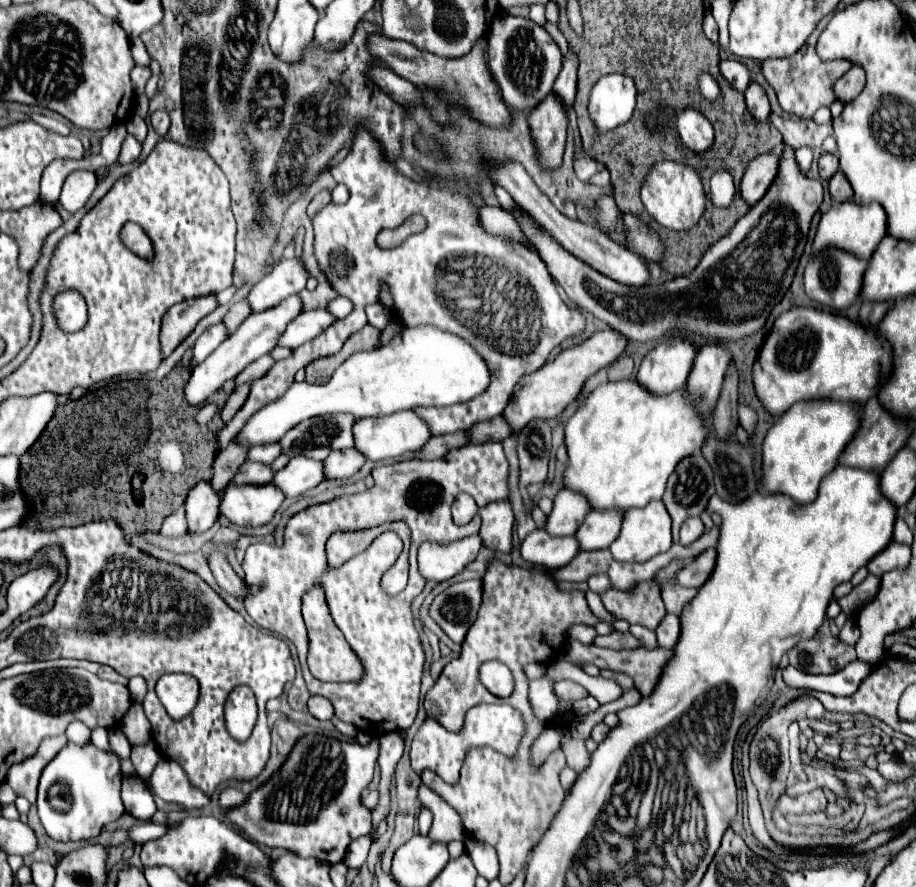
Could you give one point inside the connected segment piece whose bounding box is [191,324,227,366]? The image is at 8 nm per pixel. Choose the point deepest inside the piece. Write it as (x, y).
(214, 335)

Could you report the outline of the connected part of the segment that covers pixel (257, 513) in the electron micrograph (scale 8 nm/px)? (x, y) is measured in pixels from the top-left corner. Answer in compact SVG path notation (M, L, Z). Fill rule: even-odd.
M271 484L227 486L221 502L221 516L231 524L259 528L271 522L285 496Z

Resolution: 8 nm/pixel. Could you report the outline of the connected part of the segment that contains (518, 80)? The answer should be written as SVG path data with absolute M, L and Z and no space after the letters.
M501 12L501 16L491 22L487 40L491 72L501 86L503 100L515 108L531 110L533 104L539 104L539 100L551 92L555 76L559 74L563 56L557 42L543 26L535 24L533 20L511 16L507 12Z

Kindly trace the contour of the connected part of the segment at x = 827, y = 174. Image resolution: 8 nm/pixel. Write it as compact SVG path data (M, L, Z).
M821 154L819 158L819 176L829 180L839 170L839 160L835 154Z

